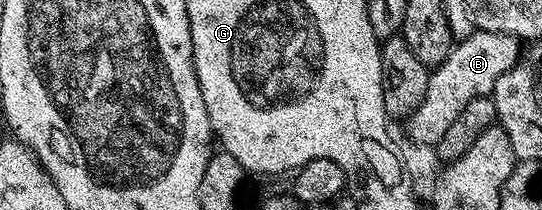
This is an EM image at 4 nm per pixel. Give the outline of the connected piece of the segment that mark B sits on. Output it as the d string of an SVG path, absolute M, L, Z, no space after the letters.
M476 29L471 36L456 41L447 60L430 73L427 92L407 120L408 137L418 144L436 146L463 108L474 98L488 97L499 78L520 61L522 54L520 39L507 33Z

